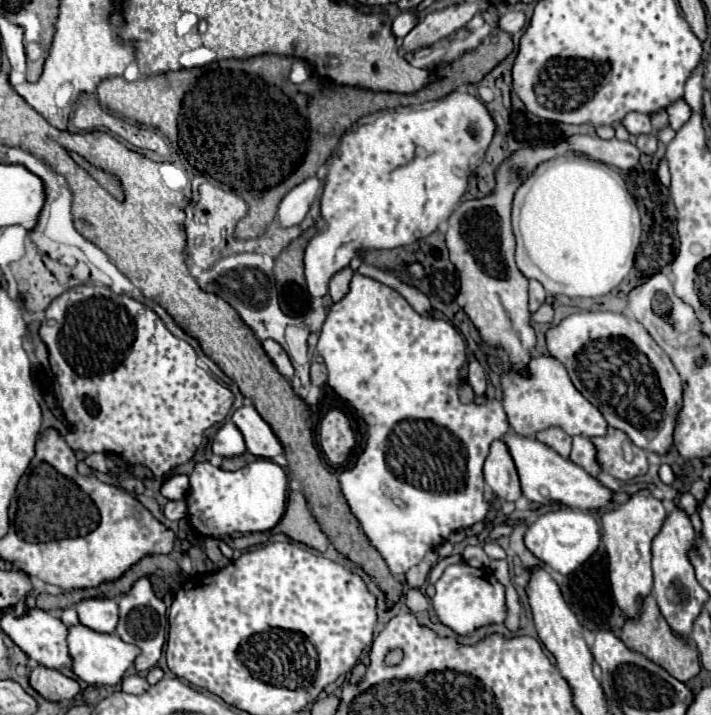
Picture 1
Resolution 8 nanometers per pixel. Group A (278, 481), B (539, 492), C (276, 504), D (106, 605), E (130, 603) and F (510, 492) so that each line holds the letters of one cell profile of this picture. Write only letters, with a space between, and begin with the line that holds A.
A C
B
D
E
F

